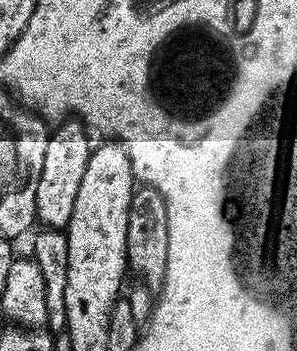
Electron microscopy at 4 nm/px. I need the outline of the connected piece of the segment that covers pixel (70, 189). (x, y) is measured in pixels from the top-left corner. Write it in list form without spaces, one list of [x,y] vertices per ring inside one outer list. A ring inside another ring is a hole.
[[[66,119],[50,132],[43,172],[39,175],[39,187],[35,191],[35,211],[42,226],[51,229],[65,229],[68,226],[71,211],[75,211],[75,199],[79,196],[79,183],[83,183],[89,156],[95,148],[89,137],[90,130],[80,119]]]

